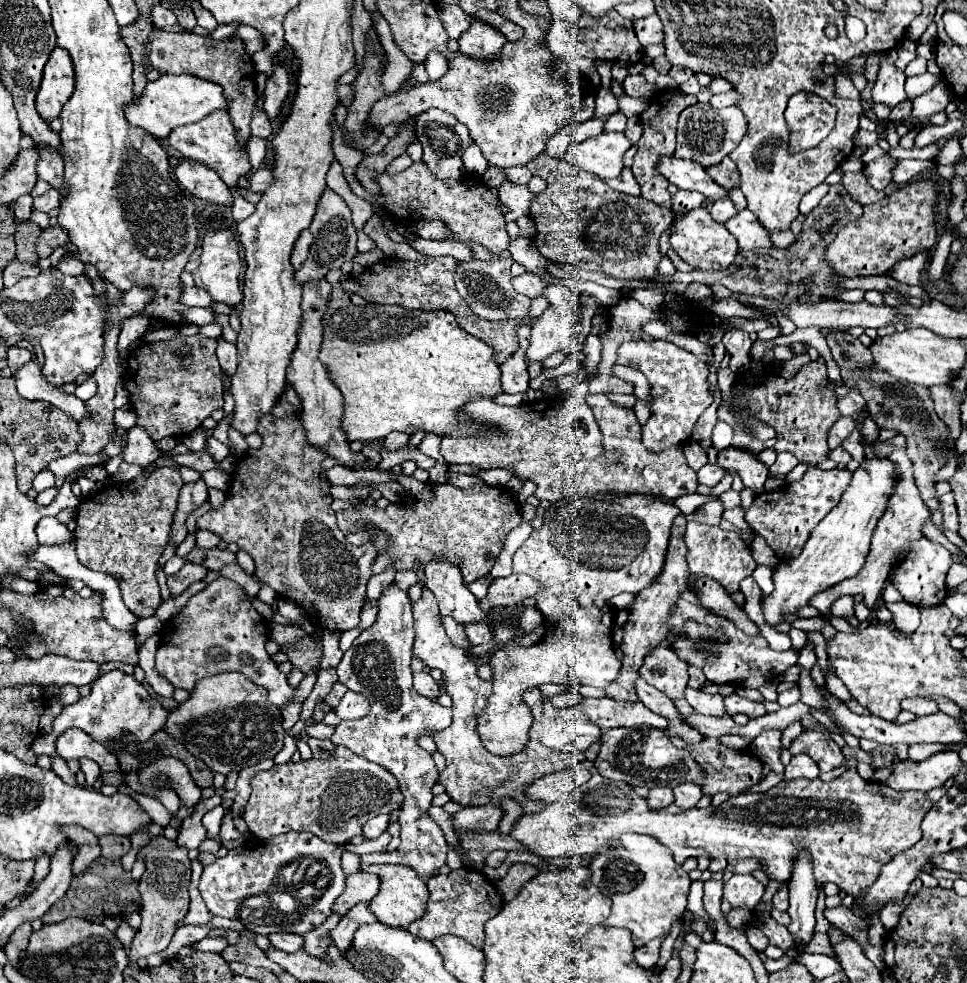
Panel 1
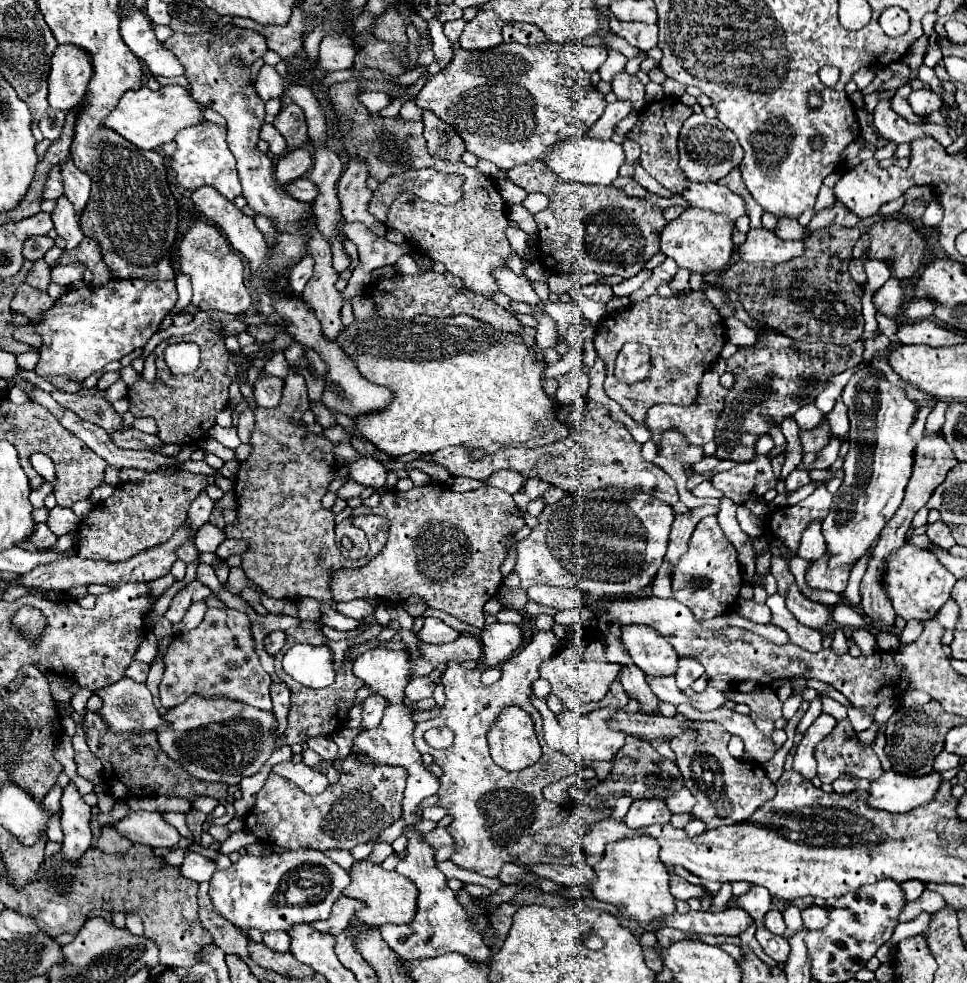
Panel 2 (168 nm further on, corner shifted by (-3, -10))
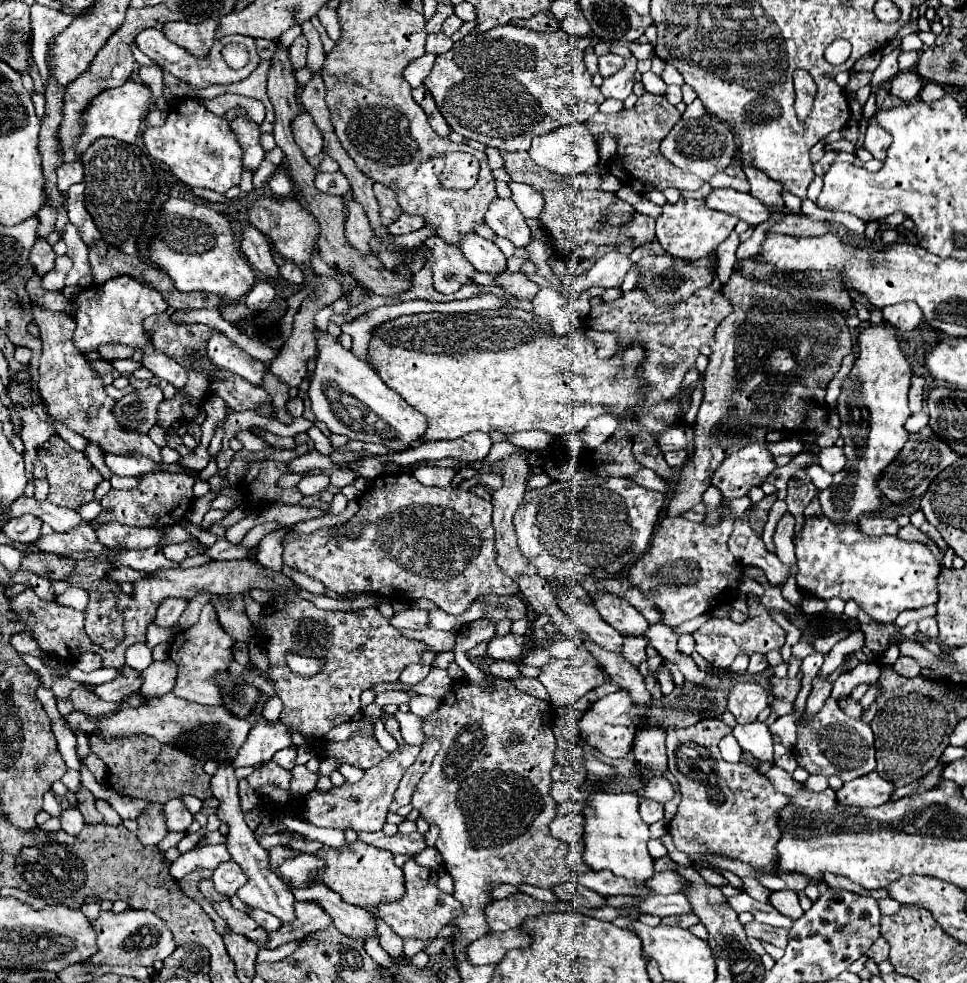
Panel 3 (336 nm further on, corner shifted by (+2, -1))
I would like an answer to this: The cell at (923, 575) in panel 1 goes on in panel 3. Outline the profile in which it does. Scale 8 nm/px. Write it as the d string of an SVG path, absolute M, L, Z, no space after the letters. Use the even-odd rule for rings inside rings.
M825 515L811 517L805 521L803 533L795 537L795 553L797 553L797 585L805 591L811 591L815 597L829 599L855 599L859 607L865 609L875 621L893 623L895 617L905 609L921 609L927 605L935 605L939 599L937 593L937 575L941 565L937 563L935 555L923 543L905 541L897 535L881 535L881 537L867 537L861 533L857 525L835 525Z

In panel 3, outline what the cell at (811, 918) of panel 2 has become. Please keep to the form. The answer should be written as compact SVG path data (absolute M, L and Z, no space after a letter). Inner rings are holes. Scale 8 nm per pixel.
M785 889L785 891L773 891L769 903L771 903L777 911L781 911L785 917L789 917L789 919L793 919L793 921L803 915L803 909L801 909L801 905L799 905L797 893L793 893L793 891L789 891L789 889Z

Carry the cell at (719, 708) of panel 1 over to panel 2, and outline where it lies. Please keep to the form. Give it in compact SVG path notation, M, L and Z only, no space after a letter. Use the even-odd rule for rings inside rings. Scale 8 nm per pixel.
M662 676L662 678L648 678L648 686L652 688L652 692L664 700L664 702L670 702L670 704L682 704L682 702L690 702L688 696L684 696L676 682L674 682L674 676Z

